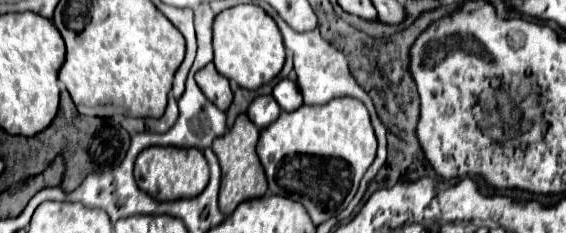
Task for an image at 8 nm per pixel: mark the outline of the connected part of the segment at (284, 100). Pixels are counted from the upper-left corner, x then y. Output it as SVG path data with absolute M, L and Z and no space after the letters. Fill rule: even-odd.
M289 78L281 80L281 82L273 88L273 96L275 96L275 100L279 102L281 110L287 110L287 112L297 110L297 108L303 104L303 96L301 96L297 84L295 84L293 80L289 80Z

